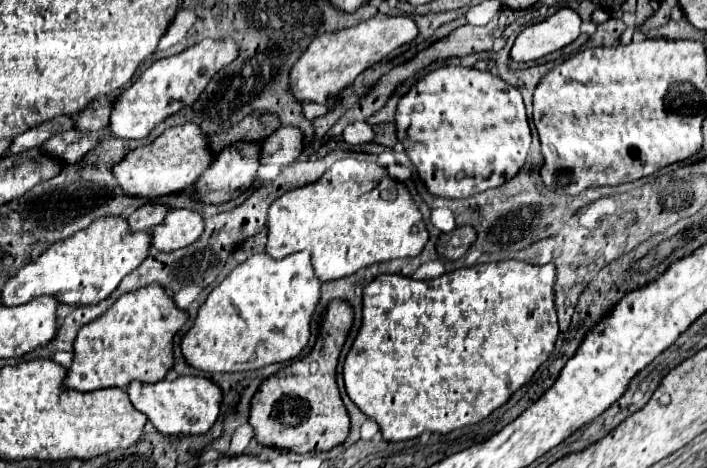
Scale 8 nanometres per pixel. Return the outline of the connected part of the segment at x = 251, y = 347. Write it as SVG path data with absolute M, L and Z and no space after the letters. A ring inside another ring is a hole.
M258 253L240 263L200 307L192 329L182 339L186 361L206 373L236 373L254 371L272 363L284 363L302 353L310 341L312 315L320 303L322 281L316 277L304 253L294 253L284 259L272 259L268 253Z

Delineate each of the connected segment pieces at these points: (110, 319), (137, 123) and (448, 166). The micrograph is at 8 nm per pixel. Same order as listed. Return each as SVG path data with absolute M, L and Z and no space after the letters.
M160 283L126 293L92 325L80 329L66 385L76 391L96 391L104 387L124 389L132 381L162 381L174 367L174 337L186 321L188 313L176 307Z
M232 37L224 39L204 39L186 51L158 59L152 67L148 67L132 87L122 91L120 99L114 103L114 111L110 115L110 131L122 139L146 139L148 133L168 119L176 115L182 107L192 105L200 93L206 89L210 79L234 63L240 55L240 45Z
M456 65L430 71L398 101L396 129L406 155L418 167L428 191L446 199L466 199L506 183L522 169L530 151L530 127L520 91L490 71Z

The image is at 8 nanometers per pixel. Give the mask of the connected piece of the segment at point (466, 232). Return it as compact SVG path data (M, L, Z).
M470 225L458 227L456 231L450 233L450 241L452 241L452 247L456 247L456 245L460 245L460 247L472 247L474 241L476 241L476 231Z

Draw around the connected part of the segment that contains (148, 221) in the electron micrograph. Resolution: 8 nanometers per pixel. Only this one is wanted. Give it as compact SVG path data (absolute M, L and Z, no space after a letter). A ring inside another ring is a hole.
M146 203L140 209L136 209L130 217L128 223L132 225L132 229L136 231L152 231L156 225L160 225L160 221L164 221L166 213L170 209L166 205L156 205L156 203Z

